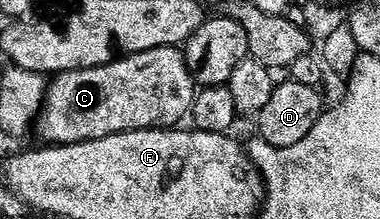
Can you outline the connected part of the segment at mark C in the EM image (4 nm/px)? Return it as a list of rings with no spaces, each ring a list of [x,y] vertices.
[[[141,52],[113,60],[108,66],[92,70],[74,70],[60,74],[48,85],[47,96],[38,112],[37,130],[47,144],[75,146],[98,138],[108,138],[126,130],[154,130],[175,128],[188,117],[197,87],[187,70],[187,59],[179,52]]]

